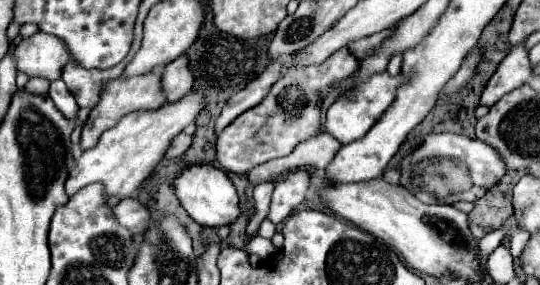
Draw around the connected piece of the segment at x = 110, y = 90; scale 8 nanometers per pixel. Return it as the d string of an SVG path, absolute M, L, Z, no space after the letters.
M148 72L148 74L142 74L142 76L132 76L132 78L120 76L116 80L106 82L100 90L98 104L92 108L88 122L82 128L82 140L80 140L82 150L96 146L102 132L114 128L120 122L122 116L126 116L130 112L138 112L138 110L156 110L164 104L166 104L166 94L164 94L164 88L162 88L160 72Z

